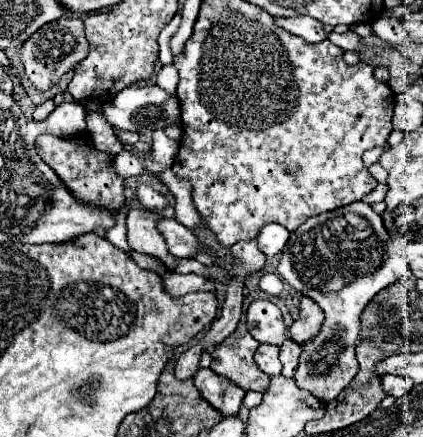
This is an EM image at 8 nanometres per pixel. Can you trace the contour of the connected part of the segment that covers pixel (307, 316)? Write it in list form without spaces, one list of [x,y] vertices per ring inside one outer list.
[[[301,297],[301,315],[289,327],[291,339],[297,345],[305,345],[307,341],[311,341],[311,337],[315,337],[315,333],[319,333],[321,325],[323,325],[323,311],[311,299]]]

